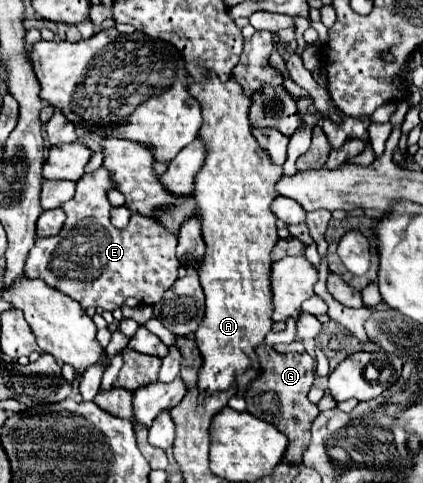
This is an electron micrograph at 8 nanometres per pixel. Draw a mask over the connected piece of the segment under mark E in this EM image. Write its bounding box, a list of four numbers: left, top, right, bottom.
[26,167,180,311]

